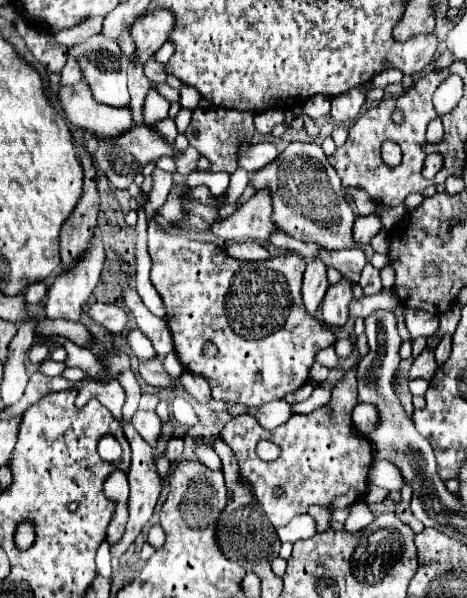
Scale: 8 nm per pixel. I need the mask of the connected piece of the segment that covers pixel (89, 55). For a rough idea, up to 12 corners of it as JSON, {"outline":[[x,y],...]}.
{"outline":[[97,33],[67,49],[93,99],[129,105],[127,61]]}

